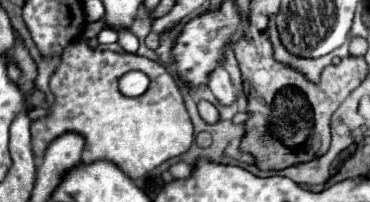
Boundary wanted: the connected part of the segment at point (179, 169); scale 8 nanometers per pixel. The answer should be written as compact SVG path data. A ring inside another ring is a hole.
M179 161L170 167L169 172L174 179L185 179L191 175L192 166L186 162Z

